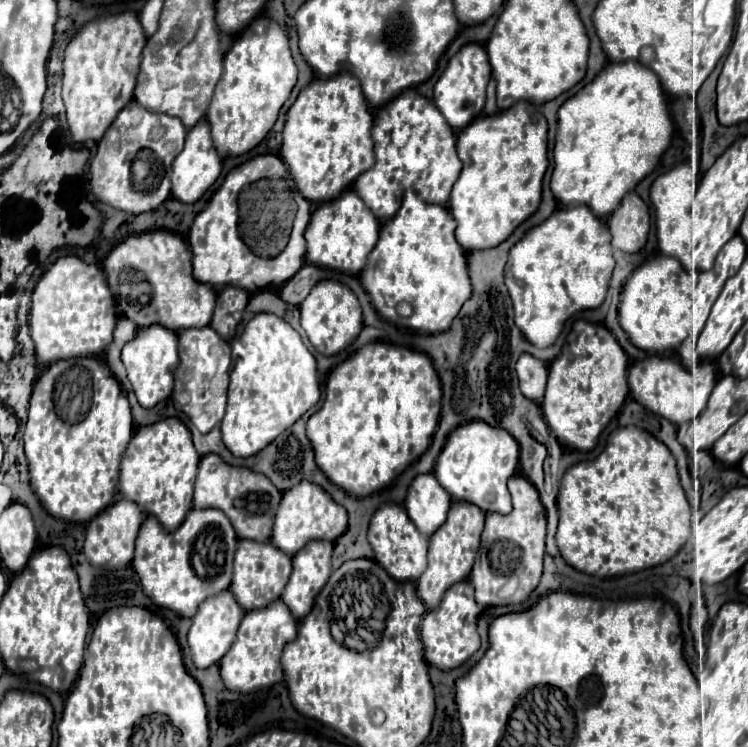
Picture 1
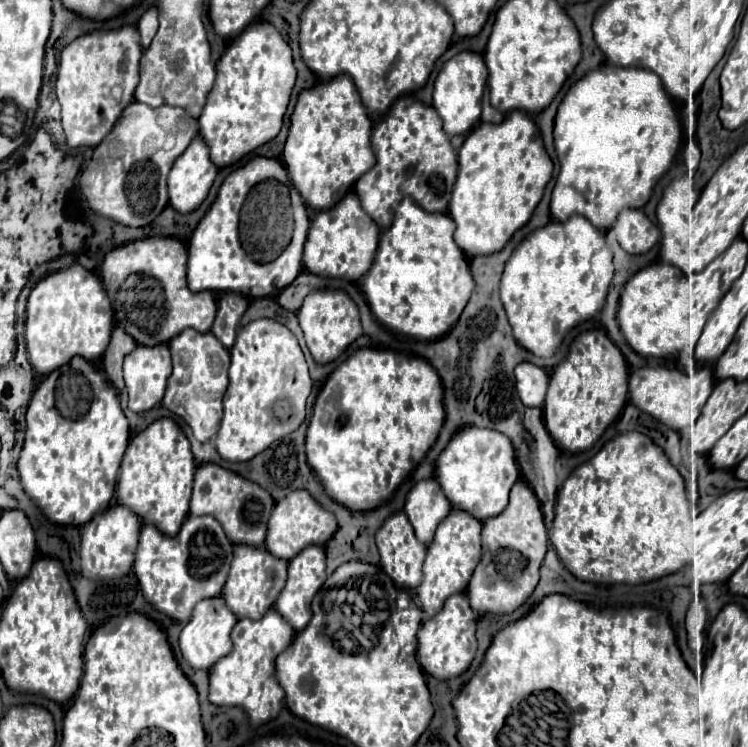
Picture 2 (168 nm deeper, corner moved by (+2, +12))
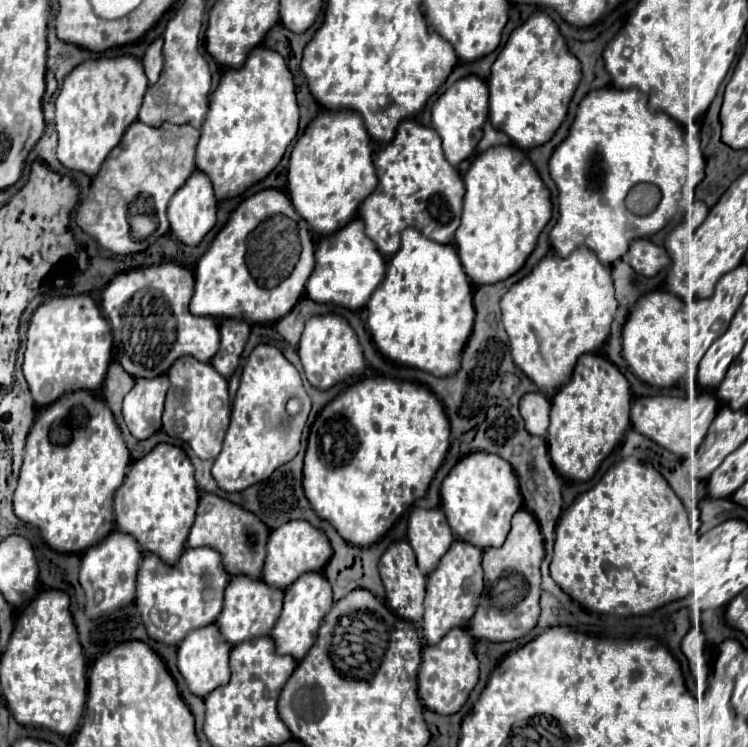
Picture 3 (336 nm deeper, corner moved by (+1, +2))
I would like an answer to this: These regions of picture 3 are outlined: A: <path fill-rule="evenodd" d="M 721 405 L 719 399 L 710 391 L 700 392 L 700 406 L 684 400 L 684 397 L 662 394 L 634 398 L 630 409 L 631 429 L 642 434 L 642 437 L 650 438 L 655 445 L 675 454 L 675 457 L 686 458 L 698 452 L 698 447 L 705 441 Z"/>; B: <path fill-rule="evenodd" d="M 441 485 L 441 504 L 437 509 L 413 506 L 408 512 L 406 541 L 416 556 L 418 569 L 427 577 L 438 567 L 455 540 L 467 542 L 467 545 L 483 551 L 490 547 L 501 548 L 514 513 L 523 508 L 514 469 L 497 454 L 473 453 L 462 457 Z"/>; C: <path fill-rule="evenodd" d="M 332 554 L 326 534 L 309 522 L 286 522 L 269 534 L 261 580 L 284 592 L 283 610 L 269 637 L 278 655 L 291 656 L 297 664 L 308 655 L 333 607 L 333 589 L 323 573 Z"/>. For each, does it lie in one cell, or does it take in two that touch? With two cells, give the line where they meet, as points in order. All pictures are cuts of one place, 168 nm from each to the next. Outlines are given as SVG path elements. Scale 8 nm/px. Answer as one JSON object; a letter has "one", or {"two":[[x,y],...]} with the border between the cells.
{"A":"one","B":{"two":[[439,506],[445,516],[446,524],[455,539]]},"C":{"two":[[322,573],[317,571],[302,573],[283,591]]}}

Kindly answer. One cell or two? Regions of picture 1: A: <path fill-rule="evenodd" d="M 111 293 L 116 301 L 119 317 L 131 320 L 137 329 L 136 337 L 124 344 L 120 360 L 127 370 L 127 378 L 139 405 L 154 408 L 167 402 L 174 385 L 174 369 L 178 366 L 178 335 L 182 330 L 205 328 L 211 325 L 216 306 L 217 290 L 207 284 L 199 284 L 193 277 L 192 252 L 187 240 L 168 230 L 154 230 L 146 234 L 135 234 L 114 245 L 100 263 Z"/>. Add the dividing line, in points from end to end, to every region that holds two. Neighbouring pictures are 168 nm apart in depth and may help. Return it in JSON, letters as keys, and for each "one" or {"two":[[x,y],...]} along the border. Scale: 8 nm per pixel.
{"A":{"two":[[137,329],[157,324],[171,329],[176,334]]}}

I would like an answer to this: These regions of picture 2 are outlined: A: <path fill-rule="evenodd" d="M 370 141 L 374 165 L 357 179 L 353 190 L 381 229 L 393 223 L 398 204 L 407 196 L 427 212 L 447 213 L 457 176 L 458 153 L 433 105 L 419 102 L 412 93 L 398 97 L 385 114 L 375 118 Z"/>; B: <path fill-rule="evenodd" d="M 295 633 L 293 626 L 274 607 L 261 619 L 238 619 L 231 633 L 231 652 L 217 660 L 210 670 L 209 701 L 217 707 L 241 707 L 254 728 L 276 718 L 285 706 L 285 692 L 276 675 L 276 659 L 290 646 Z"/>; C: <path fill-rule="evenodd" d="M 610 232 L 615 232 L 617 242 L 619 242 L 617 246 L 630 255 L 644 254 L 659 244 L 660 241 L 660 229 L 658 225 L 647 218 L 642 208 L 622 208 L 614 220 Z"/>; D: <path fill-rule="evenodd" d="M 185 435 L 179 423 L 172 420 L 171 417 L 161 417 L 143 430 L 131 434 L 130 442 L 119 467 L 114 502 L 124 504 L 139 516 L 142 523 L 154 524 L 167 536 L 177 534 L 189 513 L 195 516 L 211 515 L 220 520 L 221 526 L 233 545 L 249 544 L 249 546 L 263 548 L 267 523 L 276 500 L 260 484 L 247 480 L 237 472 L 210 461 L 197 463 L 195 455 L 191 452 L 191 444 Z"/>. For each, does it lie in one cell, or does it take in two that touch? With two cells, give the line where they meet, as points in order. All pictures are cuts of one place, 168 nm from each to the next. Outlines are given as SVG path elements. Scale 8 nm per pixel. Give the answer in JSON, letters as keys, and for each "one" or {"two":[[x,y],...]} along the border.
{"A":"one","B":"one","C":"one","D":{"two":[[198,463],[194,471],[189,499],[190,512]]}}

